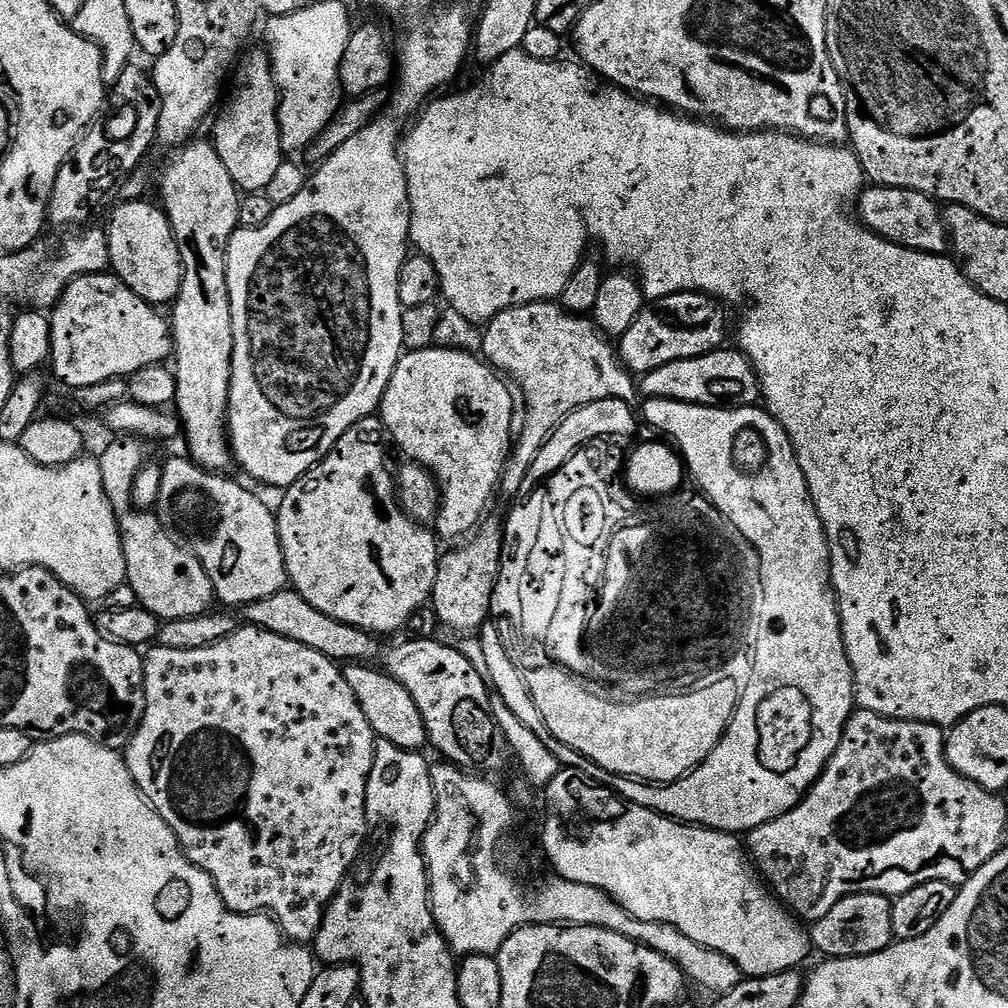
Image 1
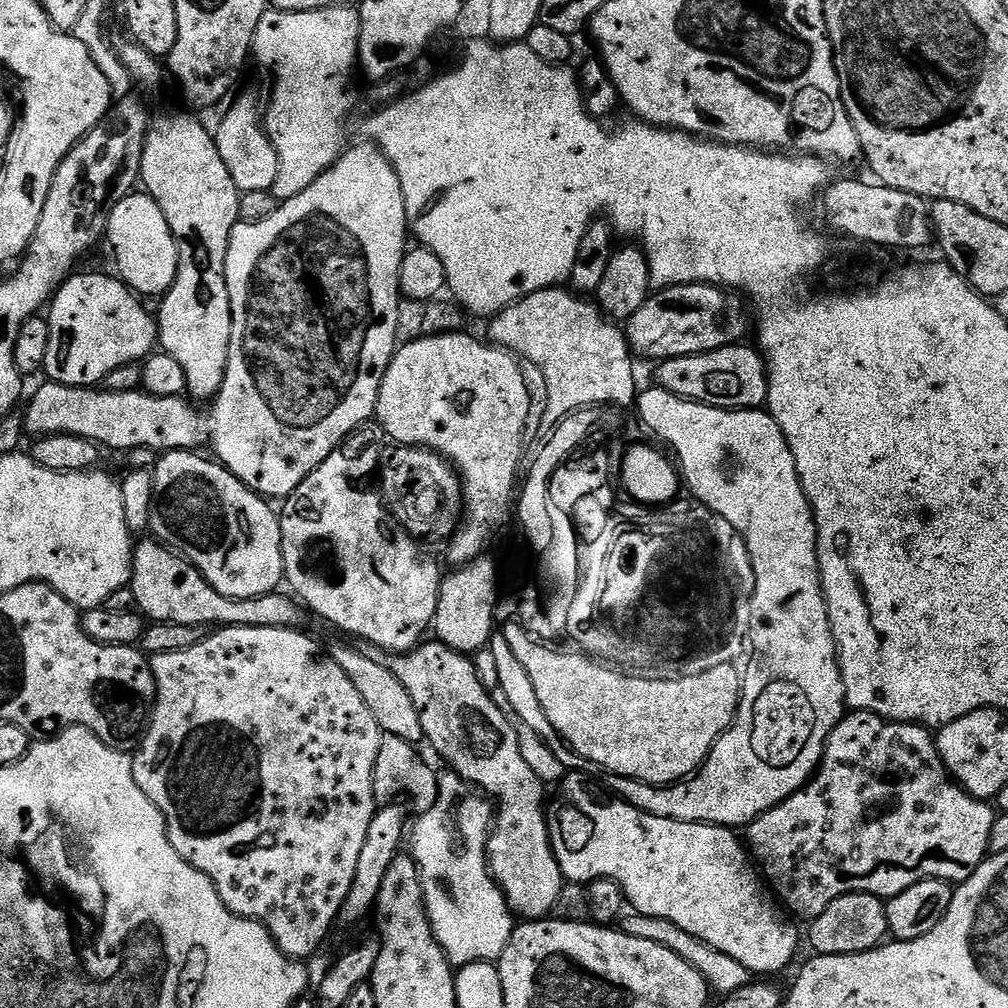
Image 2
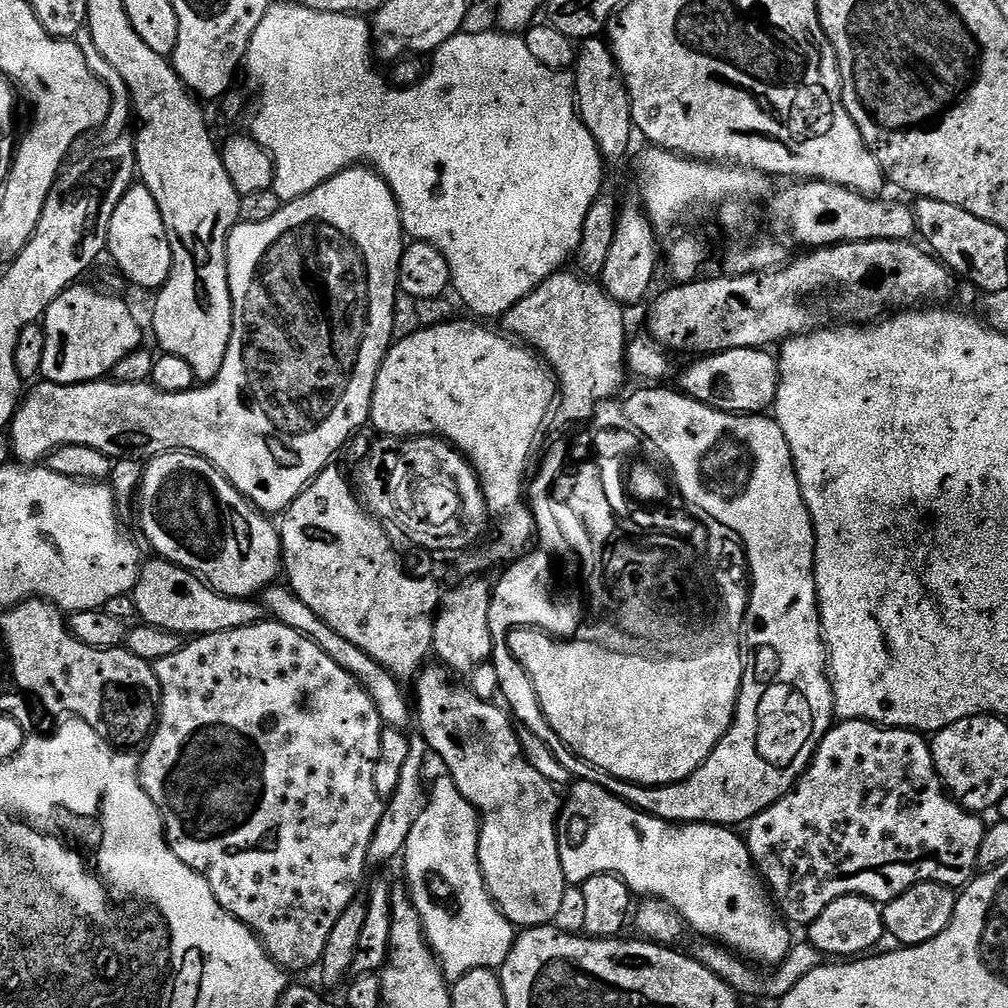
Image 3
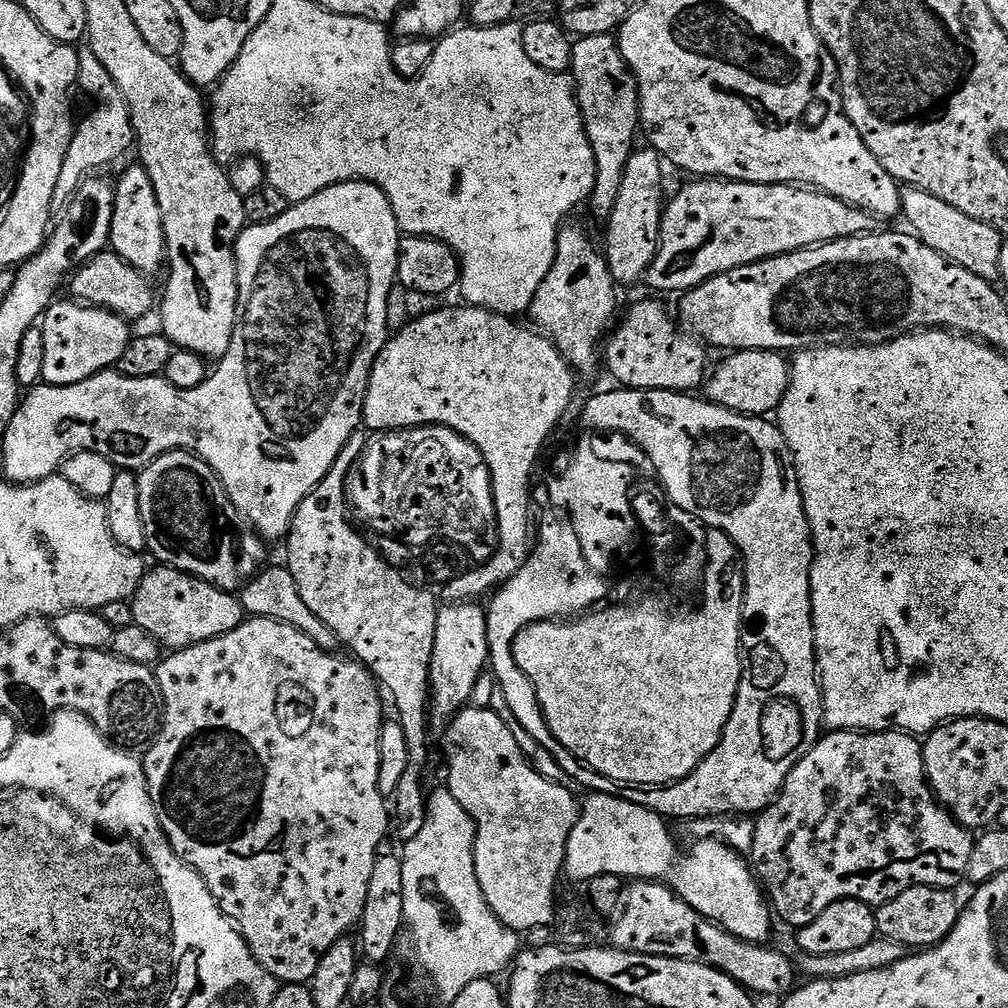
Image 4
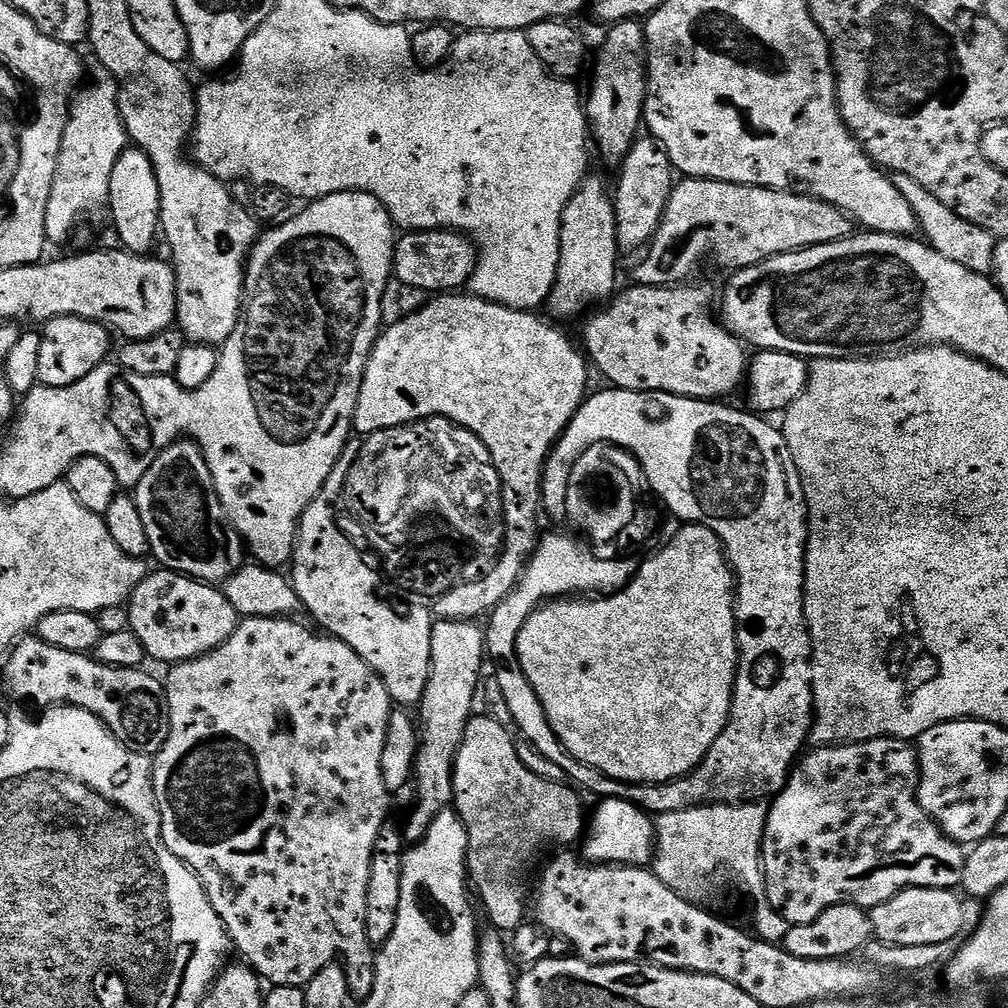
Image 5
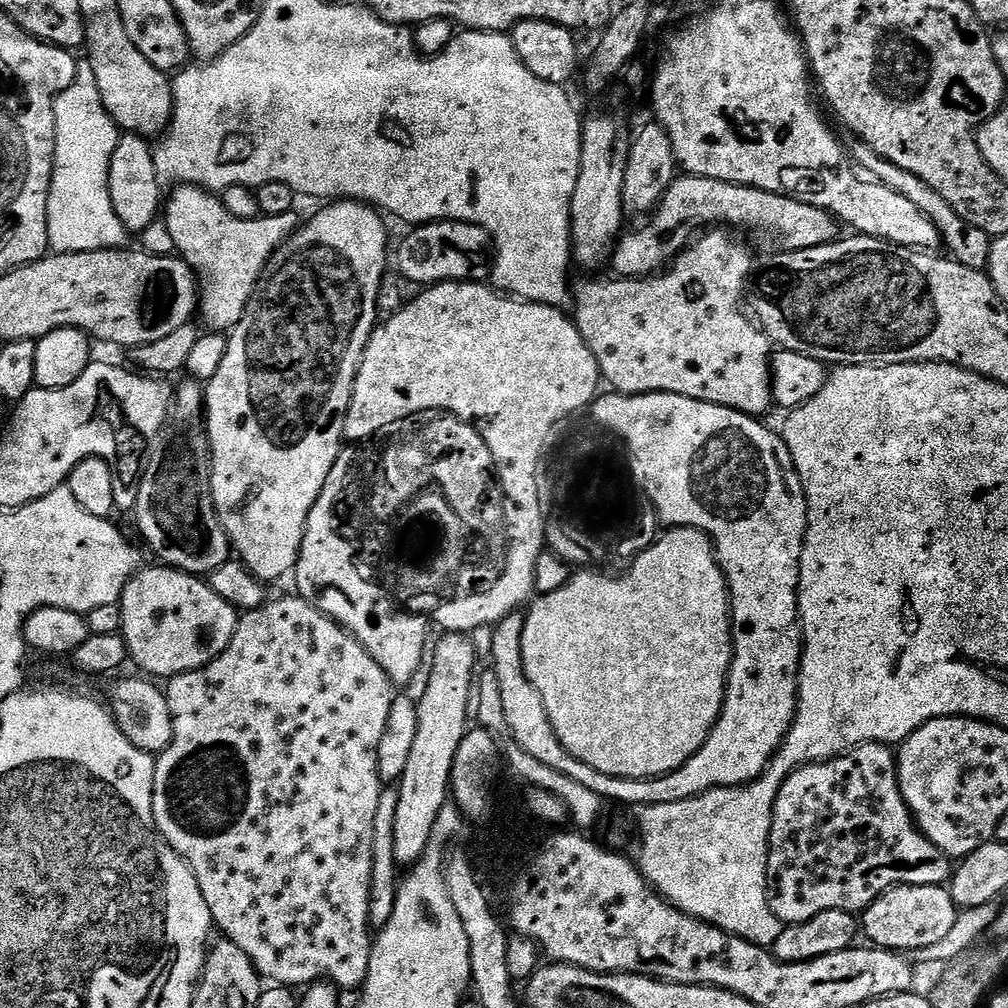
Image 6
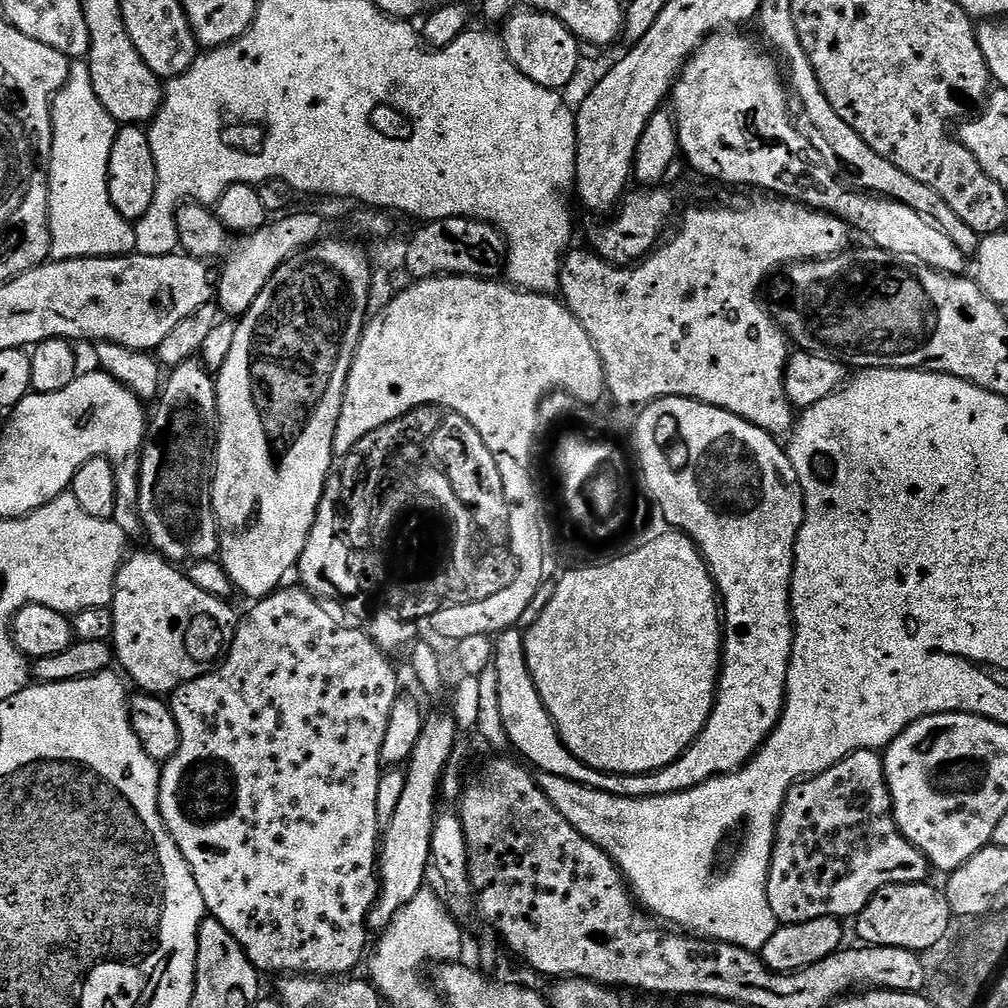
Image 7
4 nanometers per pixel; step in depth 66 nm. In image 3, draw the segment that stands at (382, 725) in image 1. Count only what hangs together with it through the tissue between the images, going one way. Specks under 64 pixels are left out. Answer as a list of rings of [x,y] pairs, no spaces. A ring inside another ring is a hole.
[[[280,582],[268,585],[262,593],[262,608],[267,615],[268,612],[272,615],[269,617],[275,623],[285,624],[298,630],[298,634],[310,638],[321,650],[330,654],[330,658],[334,658],[334,662],[338,662],[338,666],[342,666],[342,670],[349,672],[364,687],[366,694],[370,694],[381,721],[387,727],[407,729],[408,716],[410,720],[410,700],[409,697],[408,700],[404,697],[404,692],[400,689],[403,688],[401,681],[391,676],[385,668],[378,662],[374,662],[362,650],[358,650],[358,646],[354,646],[354,642],[346,642],[346,638],[342,638],[342,634],[338,634],[326,622],[322,622],[318,618],[318,614],[314,614],[314,610],[310,610],[310,606],[306,606],[306,602],[298,599],[291,588]]]

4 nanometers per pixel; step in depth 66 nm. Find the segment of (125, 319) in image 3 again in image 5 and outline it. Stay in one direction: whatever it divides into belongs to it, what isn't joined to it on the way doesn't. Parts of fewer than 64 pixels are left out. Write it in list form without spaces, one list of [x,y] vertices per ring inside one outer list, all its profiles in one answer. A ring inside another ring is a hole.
[[[56,316],[43,325],[38,354],[39,383],[45,388],[65,388],[90,374],[109,359],[113,337],[96,320],[77,316]]]

